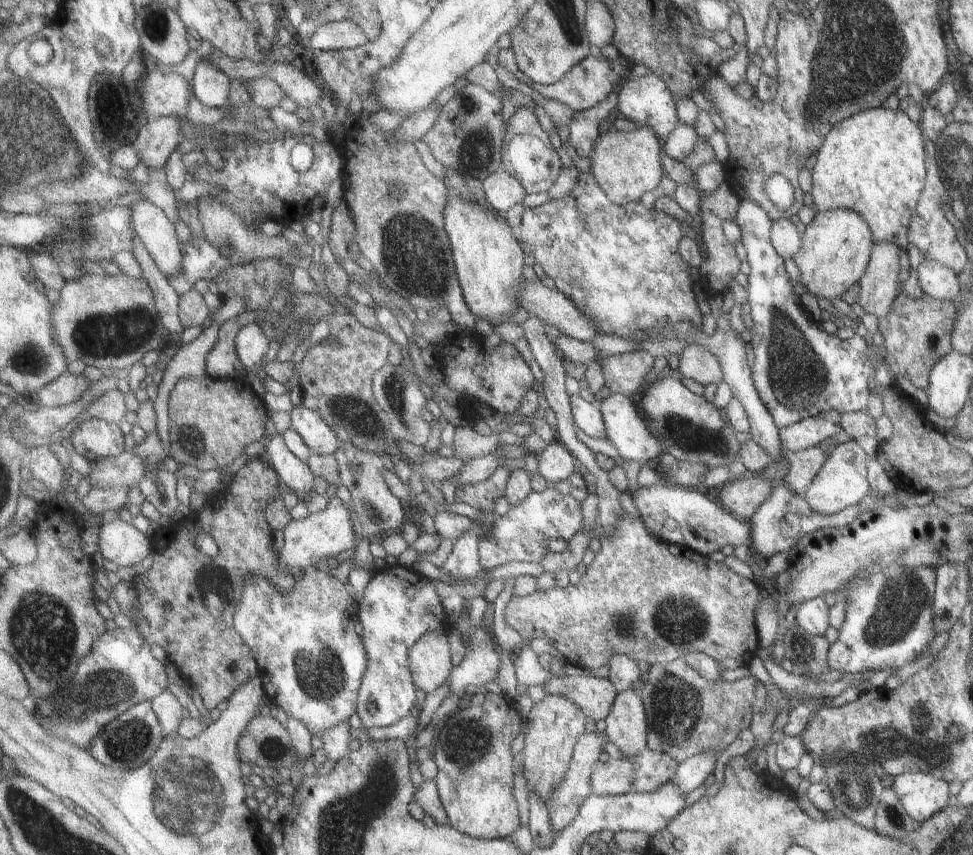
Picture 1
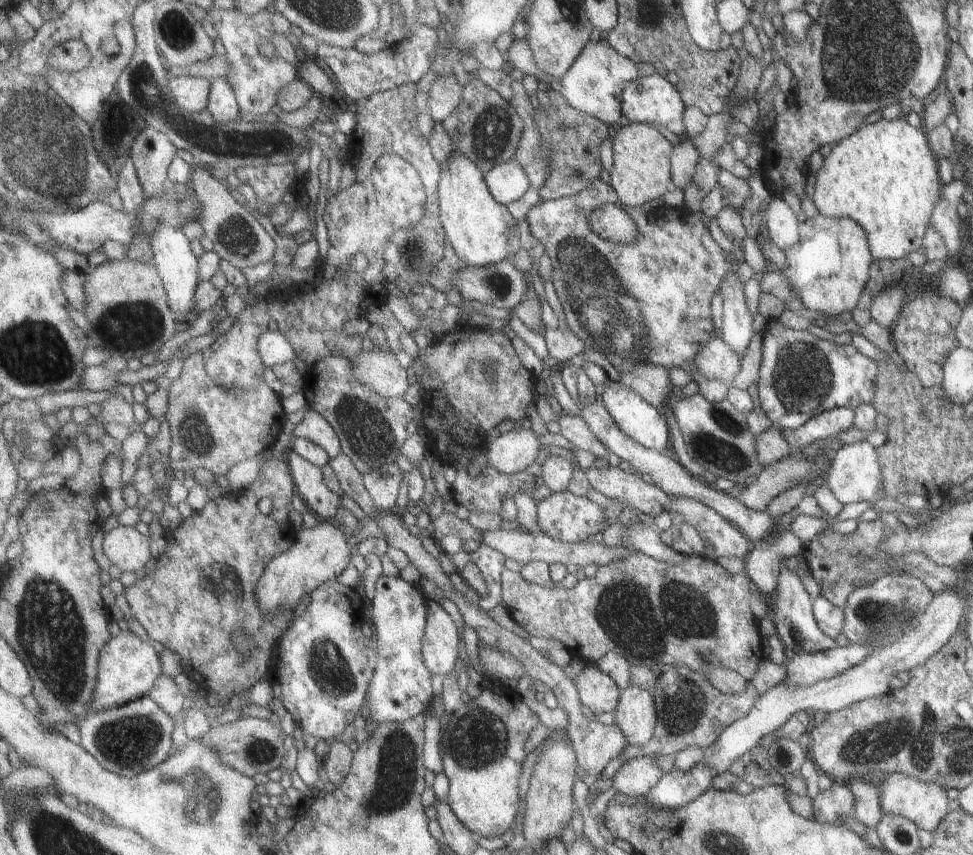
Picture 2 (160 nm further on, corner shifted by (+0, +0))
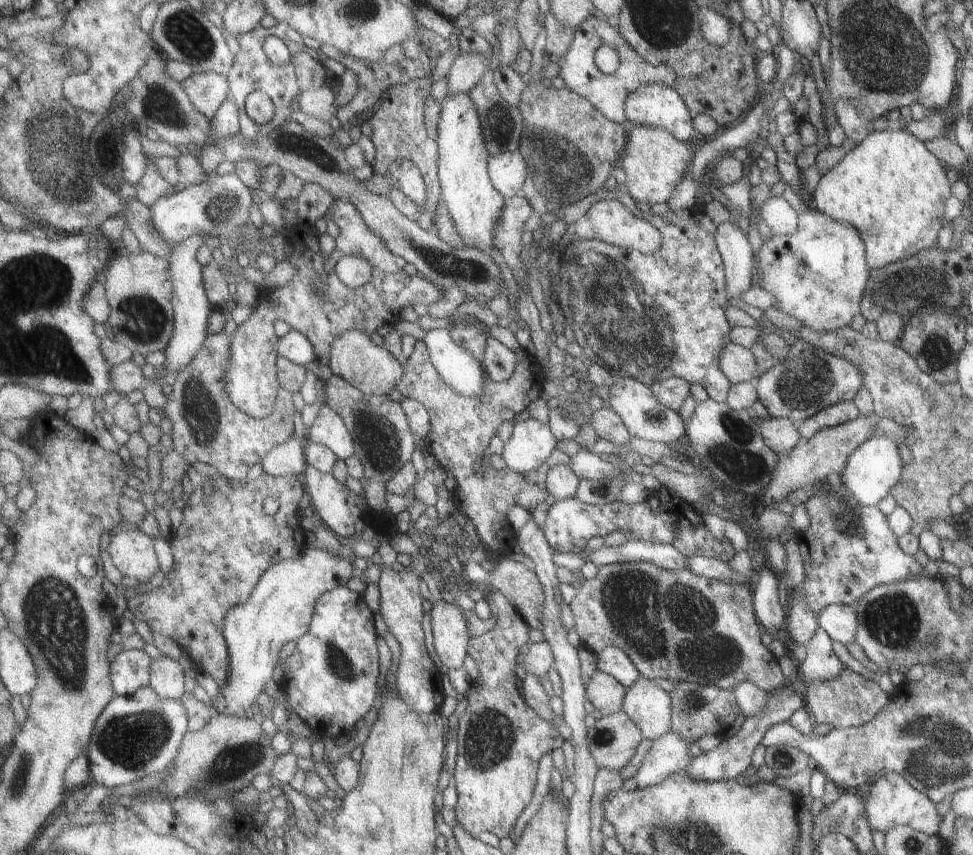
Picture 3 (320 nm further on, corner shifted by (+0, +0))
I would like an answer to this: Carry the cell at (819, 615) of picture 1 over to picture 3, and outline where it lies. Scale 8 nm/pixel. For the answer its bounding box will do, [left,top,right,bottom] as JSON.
[816,604,857,645]

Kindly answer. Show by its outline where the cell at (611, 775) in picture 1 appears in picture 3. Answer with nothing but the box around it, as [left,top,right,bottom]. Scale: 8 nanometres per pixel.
[633,732,693,788]

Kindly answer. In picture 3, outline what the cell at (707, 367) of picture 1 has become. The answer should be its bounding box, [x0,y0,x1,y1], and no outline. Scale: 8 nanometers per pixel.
[720,342,757,385]

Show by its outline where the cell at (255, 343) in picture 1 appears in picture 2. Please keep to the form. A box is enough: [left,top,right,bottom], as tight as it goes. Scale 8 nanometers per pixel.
[258,327,297,367]

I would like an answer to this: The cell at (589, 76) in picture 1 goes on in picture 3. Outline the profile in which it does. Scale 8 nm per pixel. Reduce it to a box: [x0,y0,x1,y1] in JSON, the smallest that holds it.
[553,18,677,125]

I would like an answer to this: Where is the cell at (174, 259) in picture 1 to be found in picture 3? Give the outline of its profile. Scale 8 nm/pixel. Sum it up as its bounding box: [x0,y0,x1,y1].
[163,234,216,375]

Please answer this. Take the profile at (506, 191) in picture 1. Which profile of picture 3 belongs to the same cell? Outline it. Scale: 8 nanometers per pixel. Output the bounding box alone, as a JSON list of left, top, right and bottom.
[488,151,529,200]

